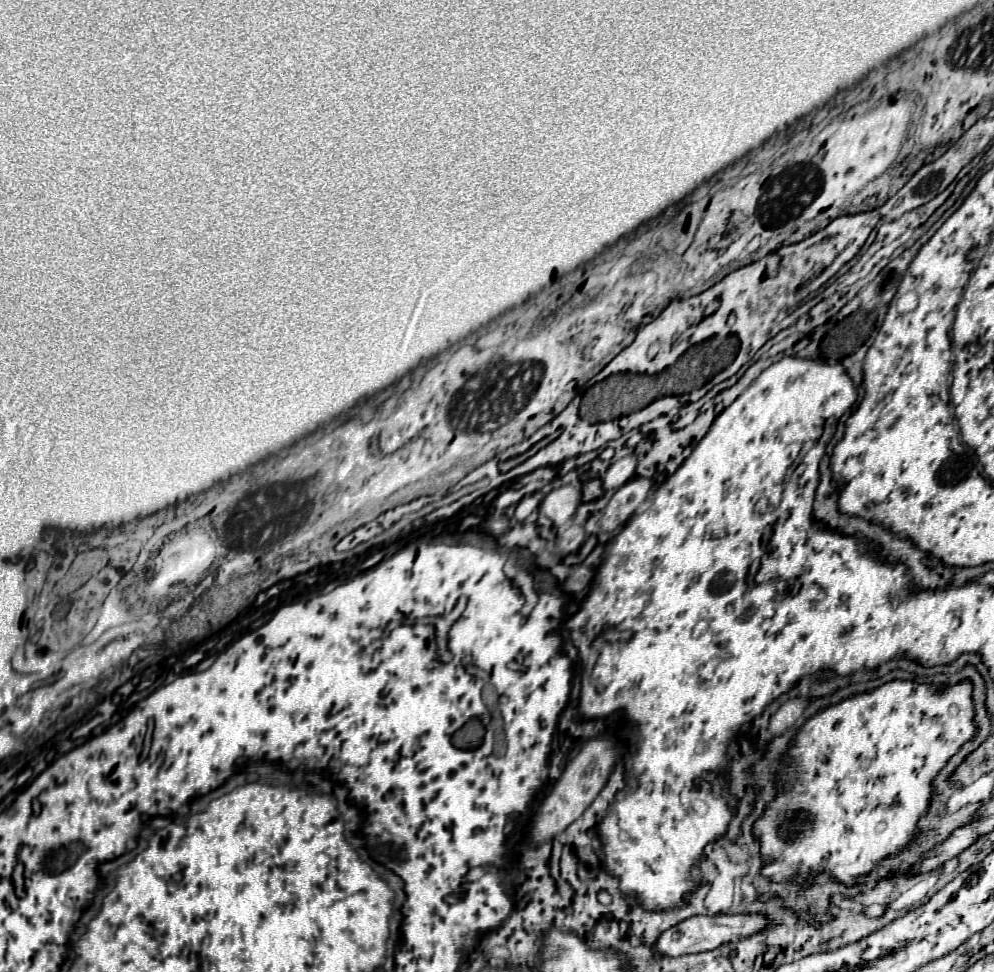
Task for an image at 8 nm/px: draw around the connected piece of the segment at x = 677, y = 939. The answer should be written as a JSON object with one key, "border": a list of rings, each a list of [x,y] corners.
{"border":[[[717,914],[717,916],[691,916],[689,920],[683,920],[677,924],[677,928],[669,928],[661,932],[657,938],[657,944],[653,944],[653,952],[659,956],[683,956],[691,952],[703,952],[703,950],[713,950],[725,942],[731,942],[737,934],[739,936],[749,936],[753,932],[759,932],[765,926],[765,918],[761,916],[727,916],[727,914]]]}

